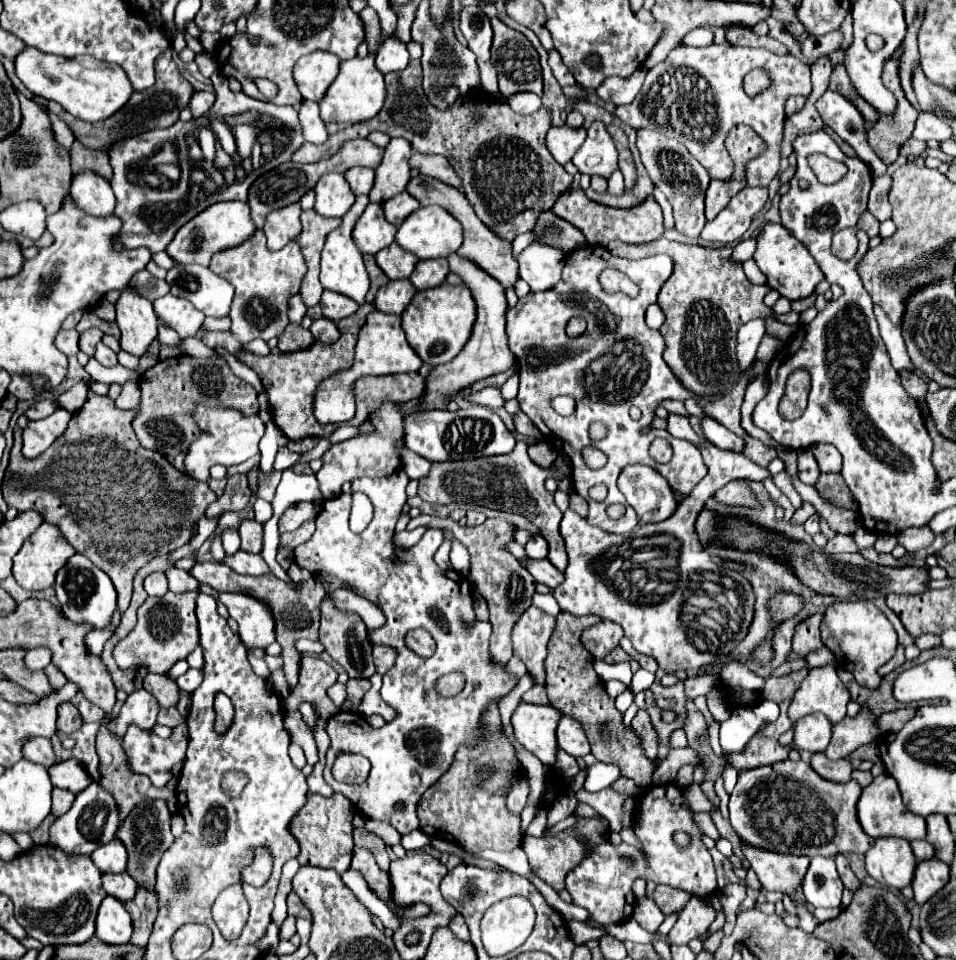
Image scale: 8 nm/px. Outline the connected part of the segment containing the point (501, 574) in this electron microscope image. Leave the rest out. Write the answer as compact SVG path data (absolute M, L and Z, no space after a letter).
M420 514L411 518L407 525L407 530L414 530L421 526L429 528L451 529L455 537L467 547L471 553L471 573L467 579L471 581L473 589L481 593L489 605L491 613L492 633L490 636L491 657L497 659L497 663L507 663L509 661L509 647L511 647L511 629L517 623L517 619L523 615L523 611L531 605L531 597L535 593L535 581L531 573L507 551L503 551L503 545L513 539L513 525L503 521L503 519L487 519L479 527L461 527L458 522L450 518L440 518L426 514Z

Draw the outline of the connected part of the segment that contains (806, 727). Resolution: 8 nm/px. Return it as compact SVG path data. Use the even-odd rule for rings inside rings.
M813 713L795 723L795 743L793 747L799 751L819 753L825 751L831 741L833 723L823 713Z

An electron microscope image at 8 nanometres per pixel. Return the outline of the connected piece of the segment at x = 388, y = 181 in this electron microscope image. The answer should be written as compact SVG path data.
M403 137L391 139L385 147L385 157L377 167L375 185L369 193L373 203L383 203L405 189L409 183L409 157L413 155L413 147Z

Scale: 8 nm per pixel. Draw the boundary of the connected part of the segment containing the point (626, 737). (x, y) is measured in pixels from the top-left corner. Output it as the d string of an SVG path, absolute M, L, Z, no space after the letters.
M569 613L557 615L557 627L549 641L549 653L545 659L545 687L549 695L549 703L557 707L563 715L569 715L583 723L583 729L591 743L591 753L601 763L615 763L621 769L623 777L635 781L635 785L651 785L651 775L657 767L653 759L645 755L641 749L641 739L633 733L631 727L623 725L623 713L617 711L615 701L603 689L603 681L597 677L593 669L591 653L581 645L581 631L595 625L599 621L597 615L573 617Z

